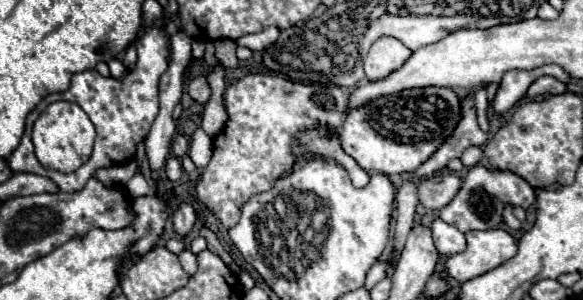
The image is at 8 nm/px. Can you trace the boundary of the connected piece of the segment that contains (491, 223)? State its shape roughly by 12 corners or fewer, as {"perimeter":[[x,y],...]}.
{"perimeter":[[468,171],[440,219],[462,233],[500,227],[504,203],[528,209],[522,177]]}

